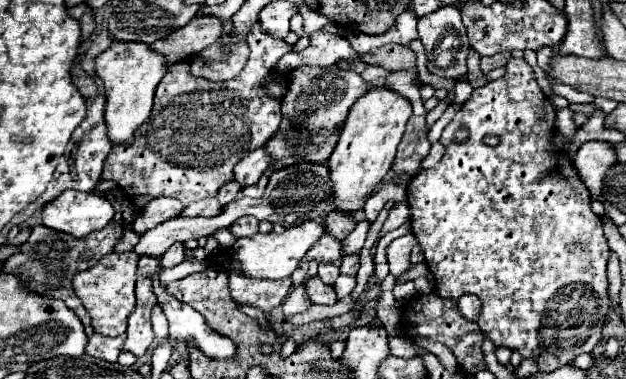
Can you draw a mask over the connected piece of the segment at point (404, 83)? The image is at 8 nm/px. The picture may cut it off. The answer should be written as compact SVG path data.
M396 72L394 82L386 82L386 86L404 94L404 98L408 98L412 102L412 110L416 116L426 116L426 108L424 108L422 98L420 98L418 84L420 84L420 80L414 72Z

